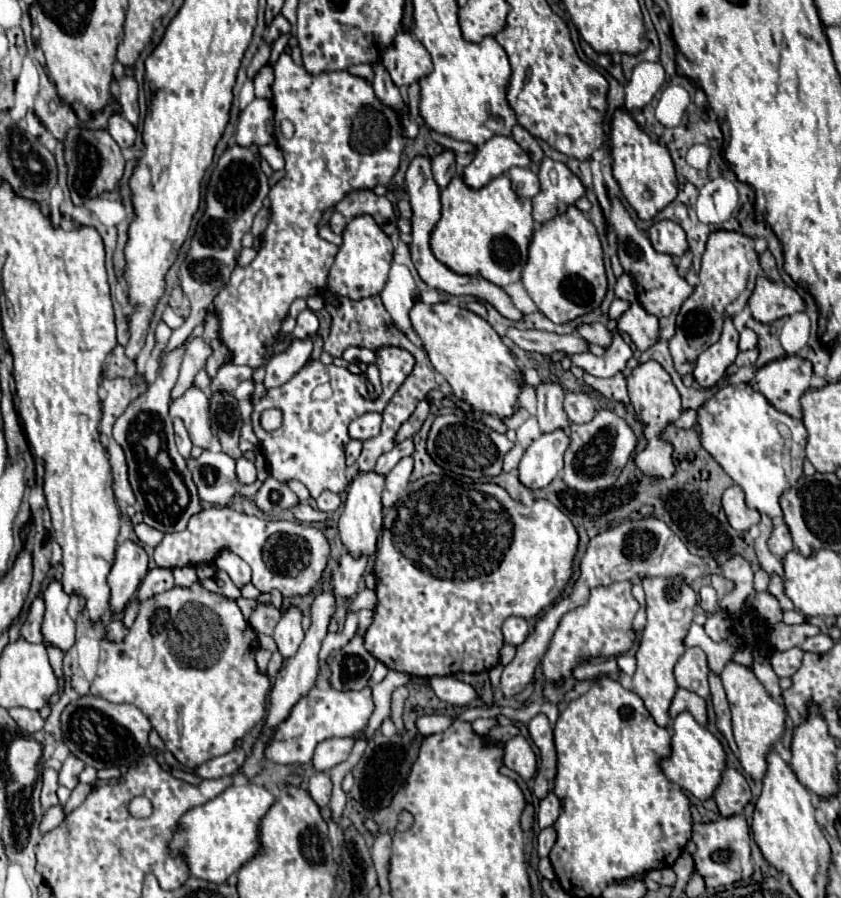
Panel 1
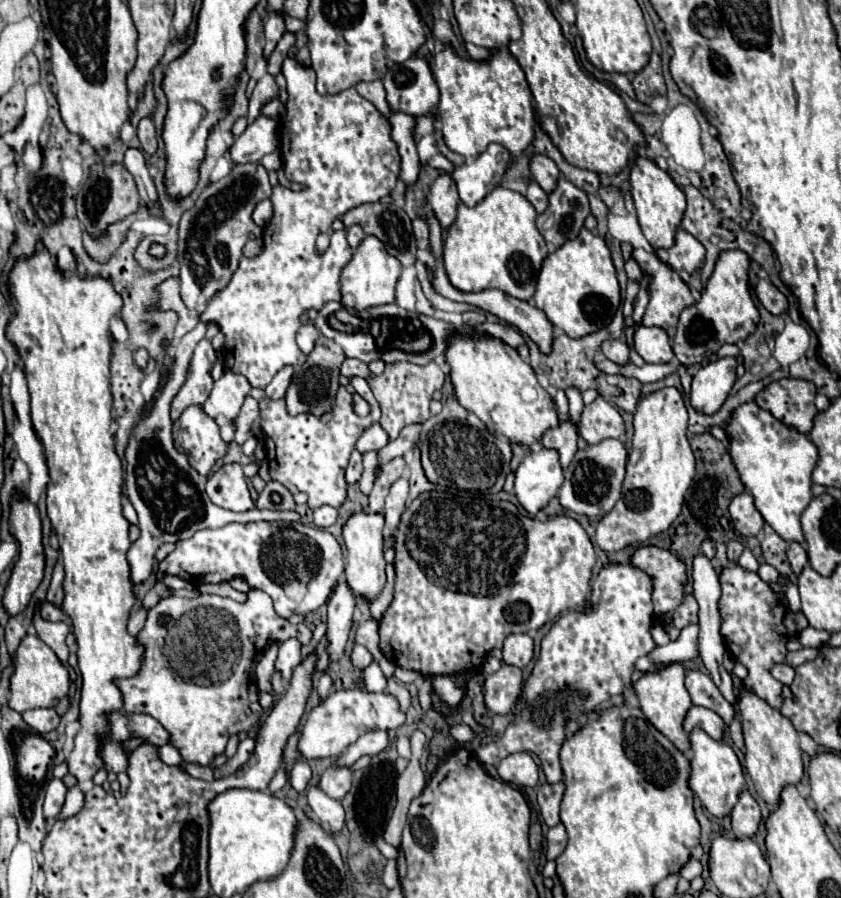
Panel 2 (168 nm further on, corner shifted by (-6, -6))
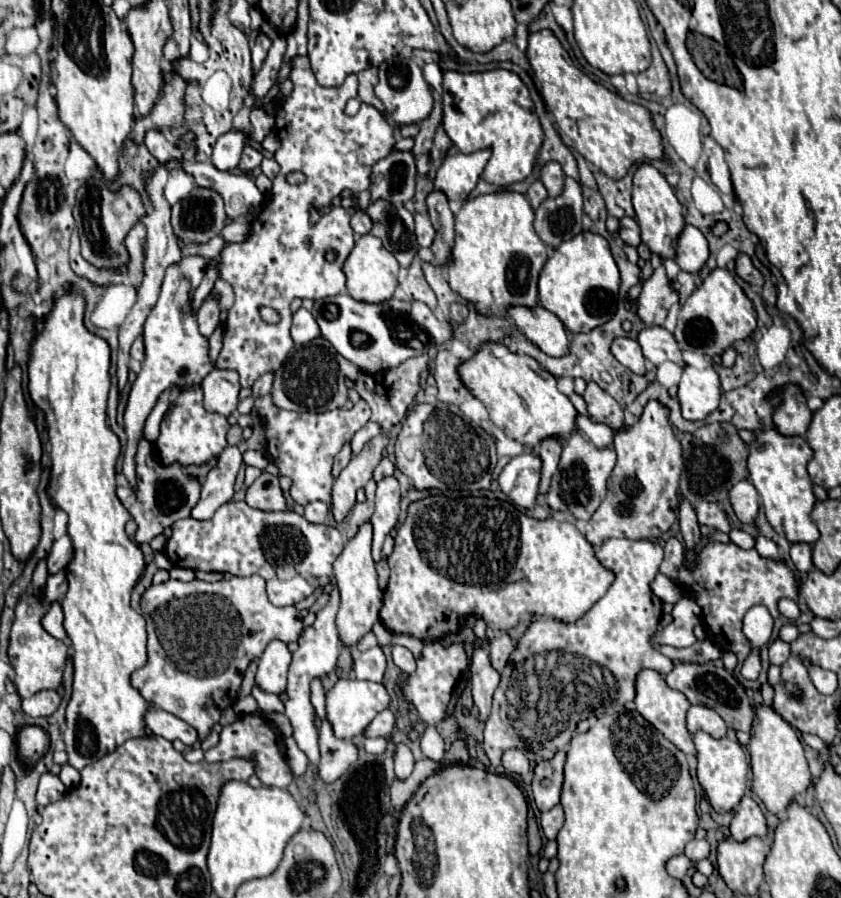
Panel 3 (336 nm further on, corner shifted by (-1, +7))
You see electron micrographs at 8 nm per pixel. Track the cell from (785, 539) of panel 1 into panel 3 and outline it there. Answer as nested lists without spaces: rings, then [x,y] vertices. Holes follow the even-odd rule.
[[[792,543],[790,557],[800,573],[808,573],[812,569],[812,547],[808,543]]]

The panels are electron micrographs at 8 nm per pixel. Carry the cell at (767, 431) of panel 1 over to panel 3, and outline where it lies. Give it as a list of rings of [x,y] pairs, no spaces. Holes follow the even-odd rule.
[[[768,427],[756,433],[756,441],[748,445],[748,473],[752,485],[762,497],[768,523],[774,531],[786,537],[790,543],[814,543],[818,539],[818,529],[810,519],[812,505],[816,497],[812,493],[812,481],[806,471],[812,459],[812,449],[804,437],[782,435],[776,427]]]

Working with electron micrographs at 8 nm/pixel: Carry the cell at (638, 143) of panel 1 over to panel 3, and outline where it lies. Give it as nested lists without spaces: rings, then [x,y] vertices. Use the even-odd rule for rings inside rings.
[[[640,163],[634,173],[632,203],[634,203],[634,211],[636,211],[636,221],[642,231],[642,241],[650,247],[652,253],[662,255],[662,257],[674,257],[678,235],[684,227],[682,203],[678,201],[674,189],[666,181],[666,177],[650,163]]]

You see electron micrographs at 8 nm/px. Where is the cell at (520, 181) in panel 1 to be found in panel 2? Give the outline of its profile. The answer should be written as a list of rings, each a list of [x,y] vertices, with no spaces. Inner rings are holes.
[[[531,182],[527,188],[527,200],[535,206],[537,212],[545,212],[547,204],[549,204],[549,196],[541,190],[541,186],[537,182]]]

